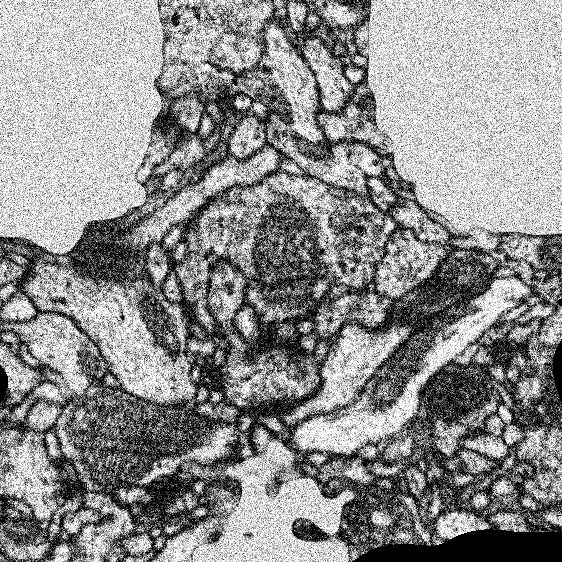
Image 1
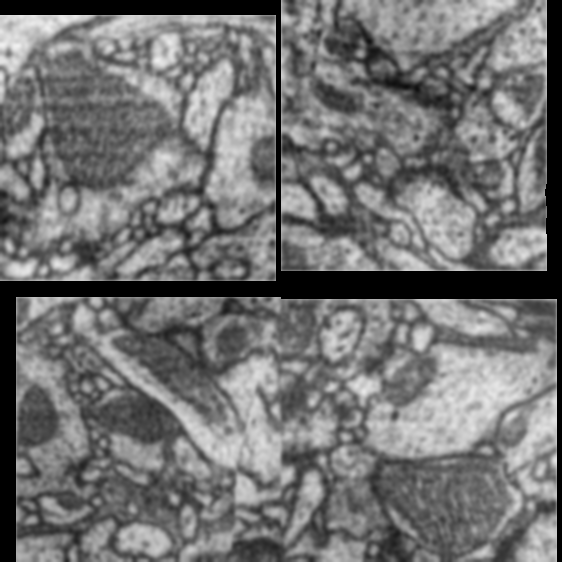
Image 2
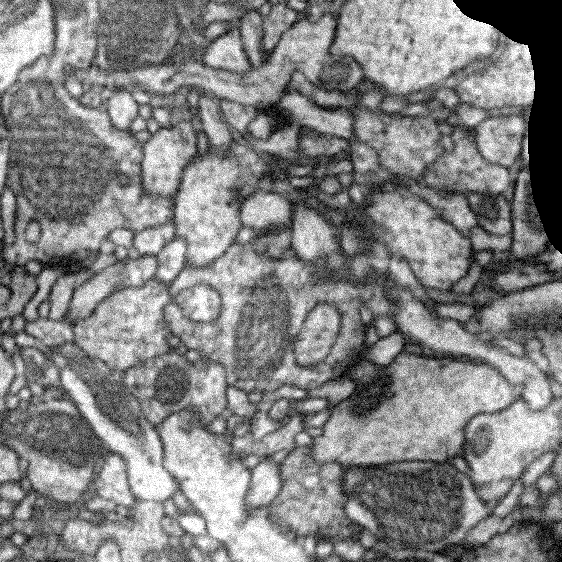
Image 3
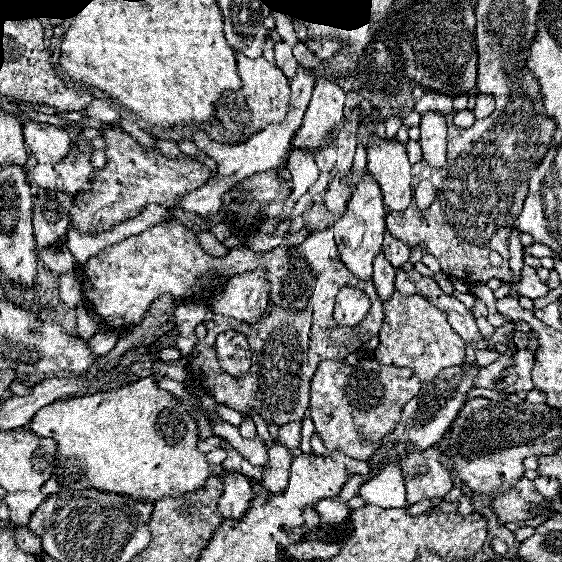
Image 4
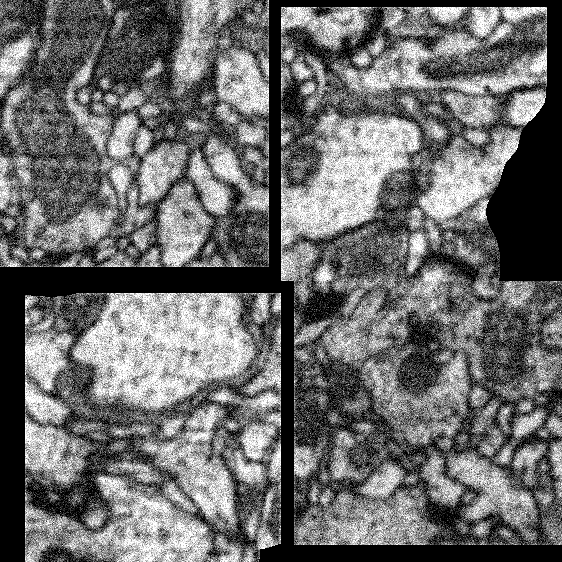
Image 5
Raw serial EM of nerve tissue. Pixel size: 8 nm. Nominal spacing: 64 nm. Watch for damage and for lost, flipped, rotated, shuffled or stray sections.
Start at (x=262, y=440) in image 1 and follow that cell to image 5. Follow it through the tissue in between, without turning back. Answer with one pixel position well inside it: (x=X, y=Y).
(x=523, y=465)

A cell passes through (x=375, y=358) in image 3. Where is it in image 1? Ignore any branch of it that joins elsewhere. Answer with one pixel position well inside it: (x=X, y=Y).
(x=158, y=264)

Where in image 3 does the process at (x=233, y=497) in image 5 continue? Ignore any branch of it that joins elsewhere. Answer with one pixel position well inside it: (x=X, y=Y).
(x=405, y=144)

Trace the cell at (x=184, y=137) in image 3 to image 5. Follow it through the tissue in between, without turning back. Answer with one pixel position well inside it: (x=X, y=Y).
(x=161, y=167)

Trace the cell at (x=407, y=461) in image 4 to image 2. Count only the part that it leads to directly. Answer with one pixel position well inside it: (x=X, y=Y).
(x=185, y=457)

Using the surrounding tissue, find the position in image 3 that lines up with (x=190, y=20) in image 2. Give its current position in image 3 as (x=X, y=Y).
(x=143, y=73)

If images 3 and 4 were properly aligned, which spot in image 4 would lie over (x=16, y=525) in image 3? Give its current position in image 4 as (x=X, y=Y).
(x=534, y=519)

